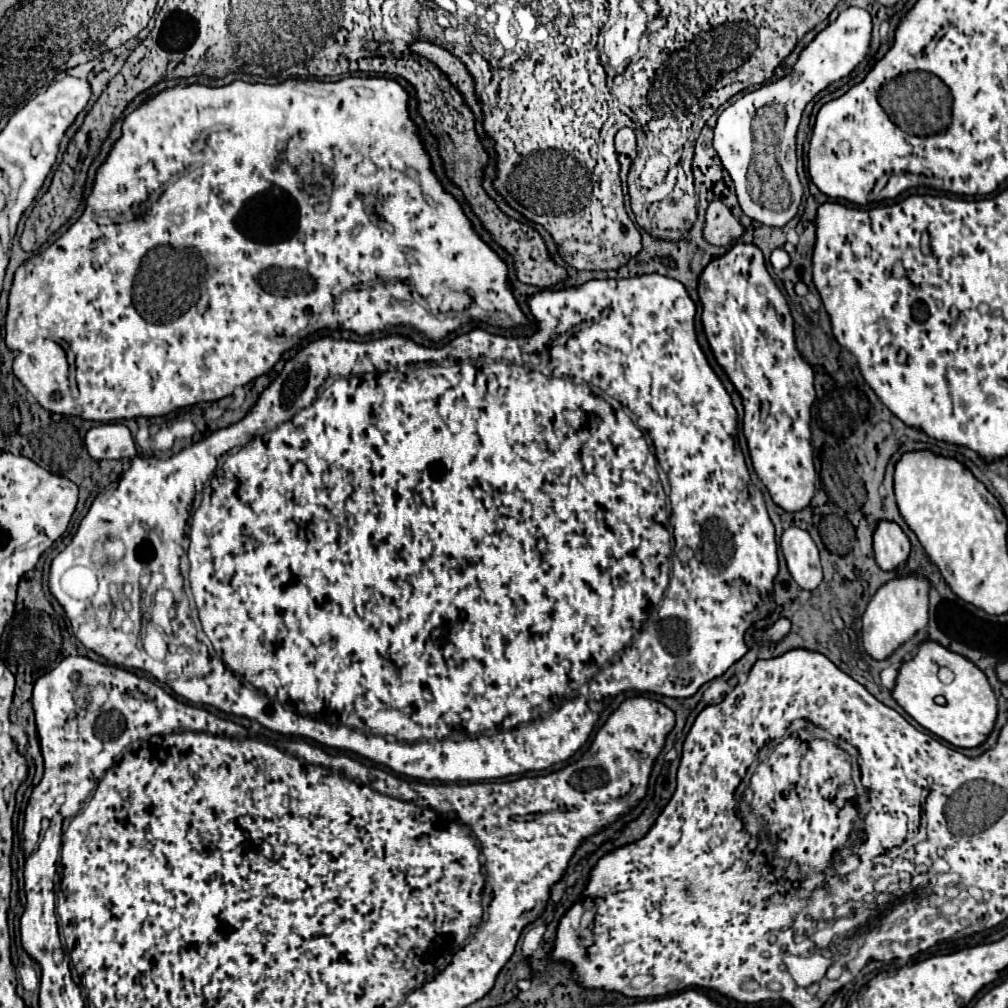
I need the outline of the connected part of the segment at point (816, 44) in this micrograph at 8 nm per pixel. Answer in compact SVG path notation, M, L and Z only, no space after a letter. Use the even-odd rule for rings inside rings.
M846 8L804 48L788 76L742 96L718 116L714 128L714 150L734 180L736 196L746 216L764 226L776 228L786 226L796 216L802 200L802 184L796 174L796 130L802 110L818 92L848 76L866 58L870 40L872 16L862 8Z

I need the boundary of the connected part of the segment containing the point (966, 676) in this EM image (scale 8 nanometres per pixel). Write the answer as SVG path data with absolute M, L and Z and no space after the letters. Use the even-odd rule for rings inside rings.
M936 642L920 644L918 654L910 662L902 664L892 696L906 710L906 714L910 714L922 728L956 748L976 748L984 744L990 732L994 730L998 716L996 696L984 672L970 660ZM942 666L954 672L952 684L942 684L938 680L938 668ZM936 696L944 696L946 704L938 706Z

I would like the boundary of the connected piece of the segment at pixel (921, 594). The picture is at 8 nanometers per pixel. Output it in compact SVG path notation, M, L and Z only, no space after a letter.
M916 574L886 582L870 600L862 616L862 648L874 660L890 658L896 648L908 642L928 624L928 580Z

